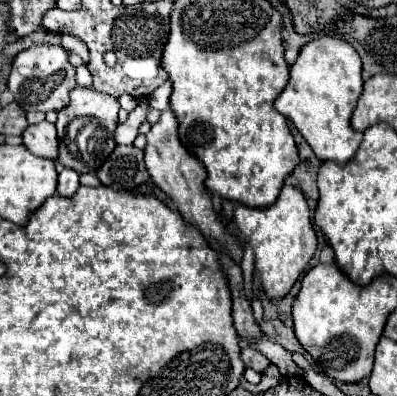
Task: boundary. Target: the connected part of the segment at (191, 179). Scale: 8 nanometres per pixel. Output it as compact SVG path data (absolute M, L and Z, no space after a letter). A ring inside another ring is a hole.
M168 108L162 112L162 118L158 124L152 126L152 130L146 134L146 148L144 148L144 158L146 158L146 168L152 176L152 180L156 182L156 186L160 190L164 190L178 206L180 214L184 216L184 220L194 226L196 230L200 230L200 234L204 234L206 242L210 244L210 248L218 250L220 254L230 254L230 258L234 258L234 262L242 262L242 246L236 242L236 238L224 228L224 224L220 222L220 214L214 212L212 208L212 200L204 188L204 180L206 180L206 168L202 166L202 162L198 158L194 158L184 144L180 142L178 136L178 120L174 116L174 112Z

